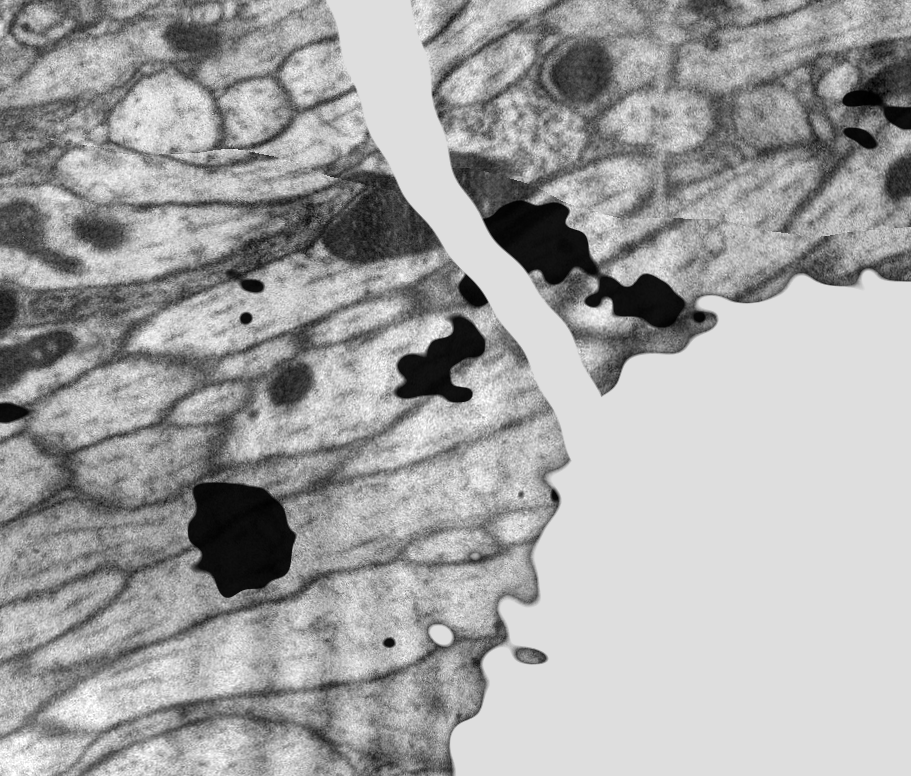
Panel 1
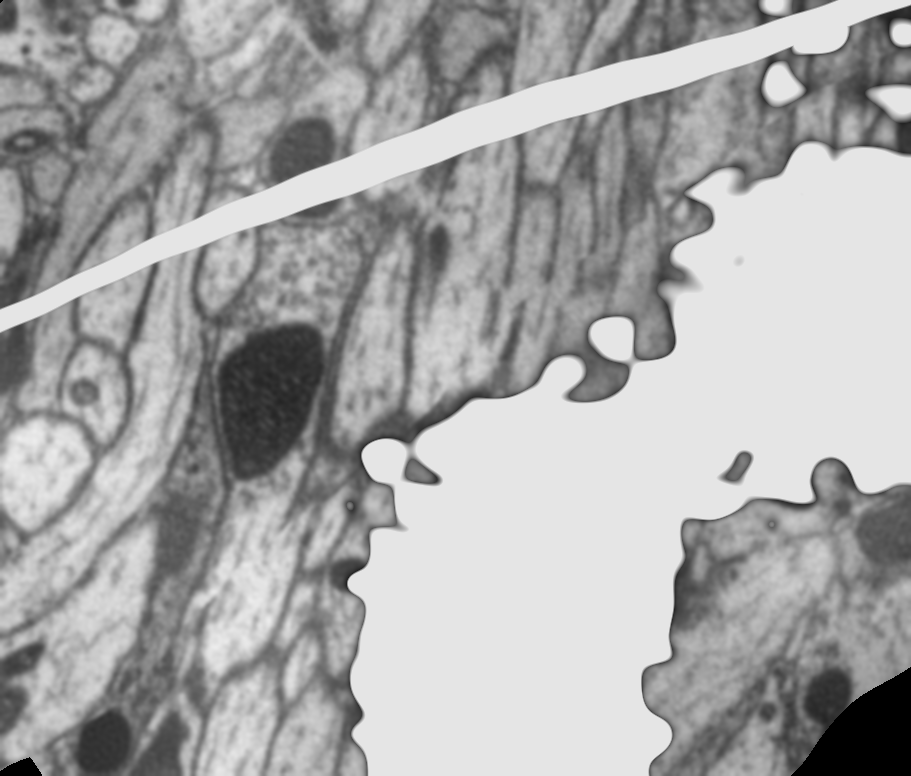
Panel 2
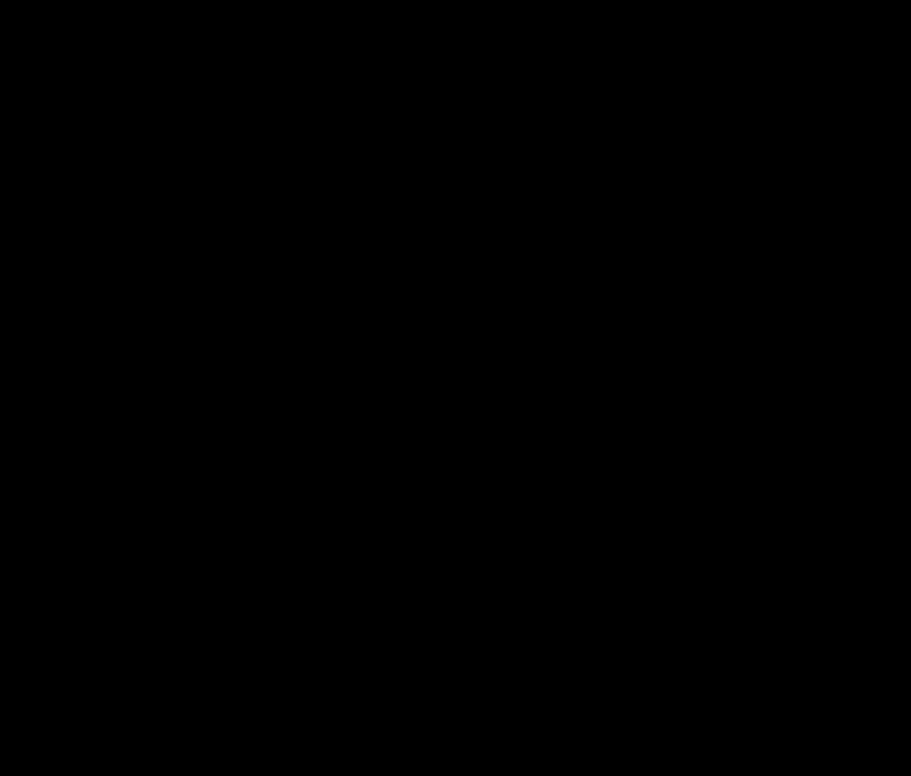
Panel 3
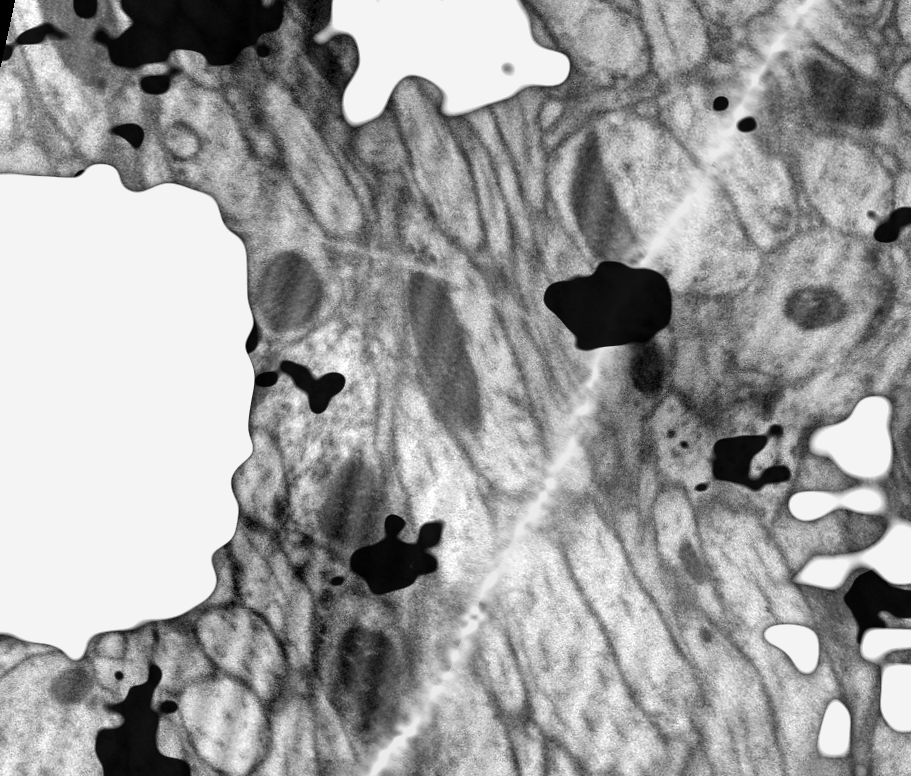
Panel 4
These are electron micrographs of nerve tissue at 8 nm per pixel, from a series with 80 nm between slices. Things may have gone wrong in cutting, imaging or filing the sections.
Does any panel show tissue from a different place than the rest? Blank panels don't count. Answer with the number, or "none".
none

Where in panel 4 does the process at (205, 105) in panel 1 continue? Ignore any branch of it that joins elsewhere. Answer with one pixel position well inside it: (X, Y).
(225, 720)

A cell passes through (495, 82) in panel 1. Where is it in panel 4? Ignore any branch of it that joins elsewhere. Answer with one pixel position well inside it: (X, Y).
(256, 479)

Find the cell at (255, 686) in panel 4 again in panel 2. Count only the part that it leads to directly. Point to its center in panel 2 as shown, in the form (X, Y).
(95, 390)

